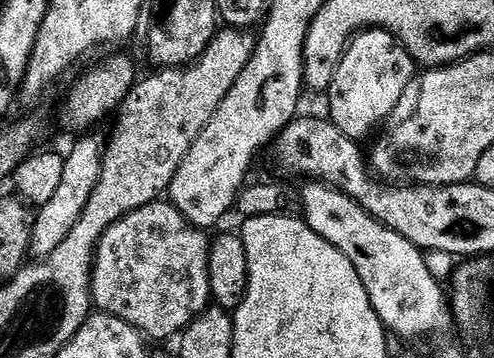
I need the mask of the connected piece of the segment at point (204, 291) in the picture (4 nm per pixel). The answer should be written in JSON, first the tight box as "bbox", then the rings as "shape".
{"bbox":[90,200,212,340],"shape":[[[166,200],[150,202],[144,208],[136,208],[132,213],[125,214],[102,233],[94,252],[90,271],[90,296],[93,305],[101,313],[111,314],[127,322],[129,326],[134,326],[139,334],[150,340],[170,337],[173,339],[181,334],[182,329],[197,314],[207,309],[212,298],[202,234],[201,229],[191,226]]]}

